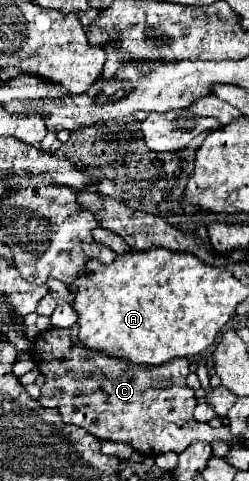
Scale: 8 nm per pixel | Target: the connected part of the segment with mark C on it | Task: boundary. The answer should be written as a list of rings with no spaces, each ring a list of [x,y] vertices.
[[[77,326],[51,328],[41,332],[31,340],[29,354],[37,362],[39,372],[45,376],[39,404],[43,408],[59,408],[65,424],[81,426],[99,440],[125,442],[143,456],[159,456],[163,452],[179,454],[195,440],[213,442],[219,438],[223,442],[229,442],[231,438],[227,426],[225,430],[217,430],[193,418],[193,408],[197,406],[197,400],[193,390],[187,386],[187,374],[189,374],[187,358],[173,358],[173,362],[165,362],[165,366],[131,366],[129,362],[123,362],[119,358],[85,350],[77,338]]]

